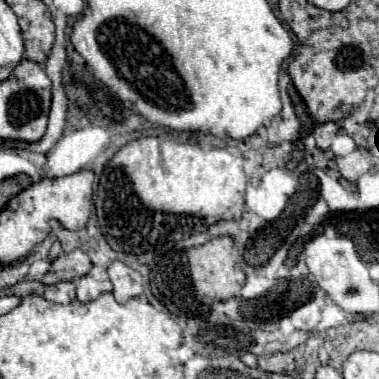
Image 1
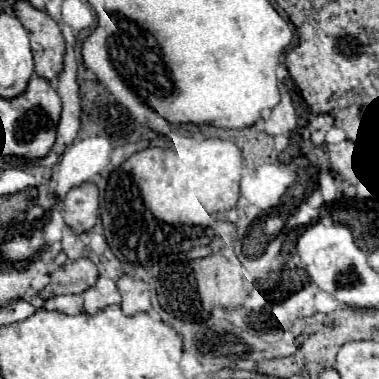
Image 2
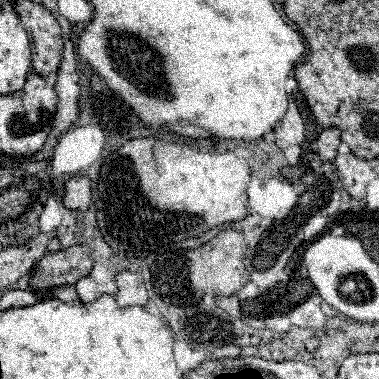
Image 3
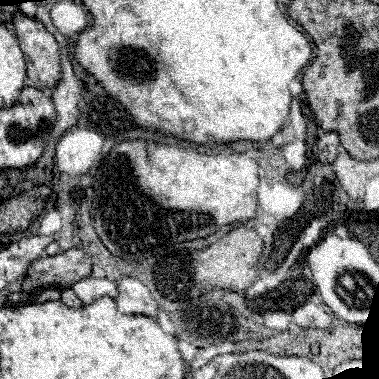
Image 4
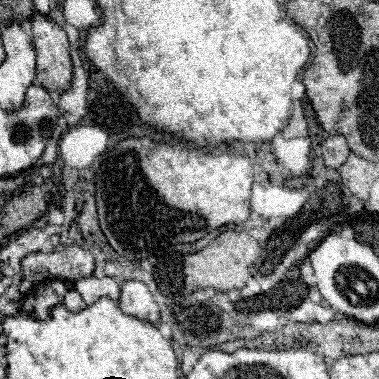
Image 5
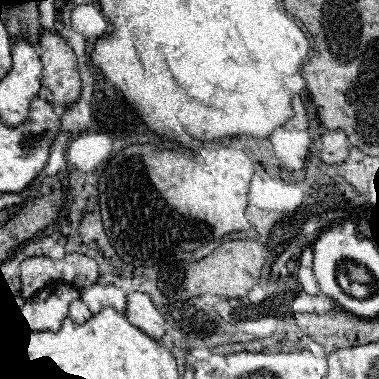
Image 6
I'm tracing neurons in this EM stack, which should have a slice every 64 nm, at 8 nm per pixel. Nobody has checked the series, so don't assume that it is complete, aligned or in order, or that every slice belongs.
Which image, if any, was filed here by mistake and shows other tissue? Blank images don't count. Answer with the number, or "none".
none

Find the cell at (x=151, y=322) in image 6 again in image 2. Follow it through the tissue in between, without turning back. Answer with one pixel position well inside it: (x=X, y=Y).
(x=136, y=295)

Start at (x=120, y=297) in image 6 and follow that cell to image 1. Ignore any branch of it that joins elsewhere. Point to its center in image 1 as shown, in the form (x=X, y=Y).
(x=88, y=290)

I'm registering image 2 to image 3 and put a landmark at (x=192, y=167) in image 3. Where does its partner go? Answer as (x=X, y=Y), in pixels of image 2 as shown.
(x=186, y=156)

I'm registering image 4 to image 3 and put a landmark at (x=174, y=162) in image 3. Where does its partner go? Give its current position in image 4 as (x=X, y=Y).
(x=173, y=163)

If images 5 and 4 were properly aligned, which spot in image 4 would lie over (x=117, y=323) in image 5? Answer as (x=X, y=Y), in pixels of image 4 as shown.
(x=117, y=324)

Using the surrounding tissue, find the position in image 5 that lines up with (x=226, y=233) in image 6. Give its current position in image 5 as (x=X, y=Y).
(x=223, y=226)

